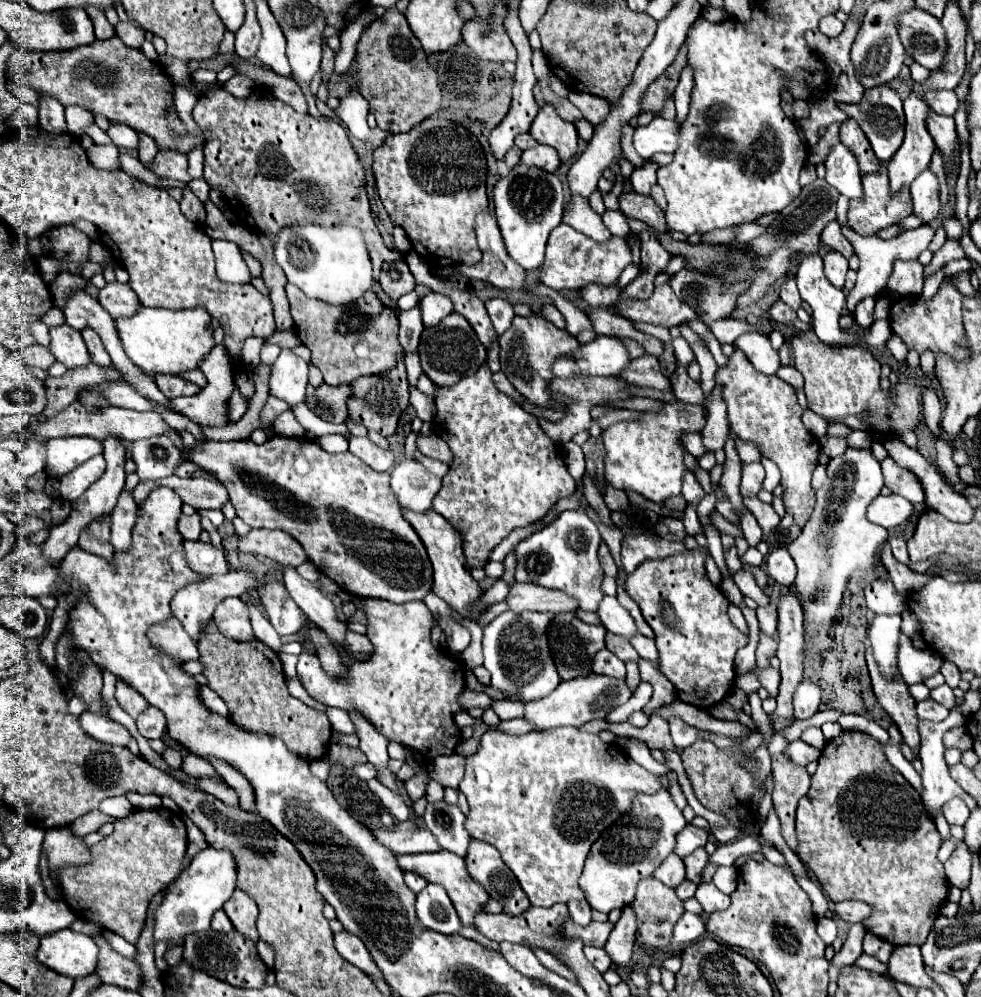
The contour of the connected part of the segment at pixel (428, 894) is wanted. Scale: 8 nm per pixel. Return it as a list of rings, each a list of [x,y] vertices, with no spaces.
[[[427,884],[417,894],[417,916],[425,928],[441,934],[457,934],[463,926],[445,888],[439,884]]]

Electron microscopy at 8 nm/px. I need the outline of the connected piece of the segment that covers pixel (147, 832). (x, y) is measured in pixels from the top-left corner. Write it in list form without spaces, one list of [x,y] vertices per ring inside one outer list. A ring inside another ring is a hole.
[[[133,810],[127,818],[115,822],[111,836],[91,846],[91,864],[59,870],[63,898],[71,904],[77,918],[95,922],[135,944],[143,930],[151,898],[181,874],[185,850],[185,824],[171,810]]]

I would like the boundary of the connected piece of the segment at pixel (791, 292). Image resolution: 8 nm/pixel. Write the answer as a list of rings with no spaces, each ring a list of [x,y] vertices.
[[[785,278],[785,282],[781,284],[781,290],[779,290],[779,298],[789,304],[793,310],[797,310],[801,306],[801,296],[797,292],[797,284],[795,284],[795,278]]]

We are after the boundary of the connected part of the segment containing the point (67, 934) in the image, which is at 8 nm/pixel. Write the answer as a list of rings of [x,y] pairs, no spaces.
[[[57,930],[41,938],[37,960],[55,972],[73,978],[85,978],[93,974],[99,948],[91,936],[73,930]]]

